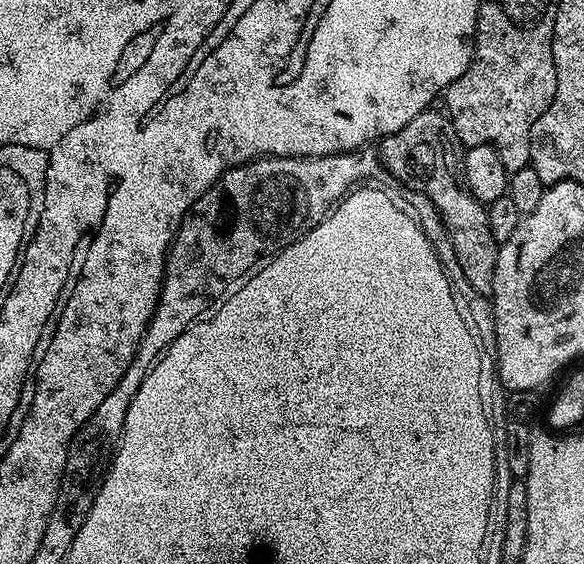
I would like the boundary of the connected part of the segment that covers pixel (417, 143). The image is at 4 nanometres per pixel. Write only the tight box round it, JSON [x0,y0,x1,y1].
[377,108,500,296]

